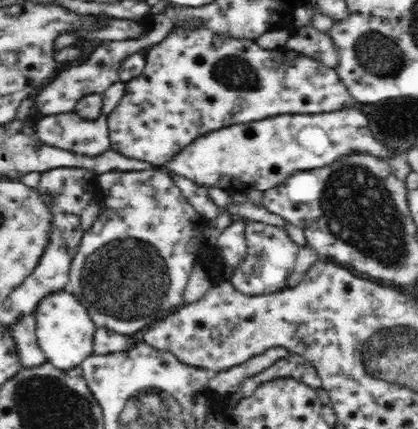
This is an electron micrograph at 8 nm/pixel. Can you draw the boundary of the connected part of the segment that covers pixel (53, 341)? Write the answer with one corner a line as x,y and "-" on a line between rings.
67,289
44,297
44,300
36,305
33,315
37,342
45,353
46,361
58,369
74,369
93,354
94,333
98,327
92,321
87,309

